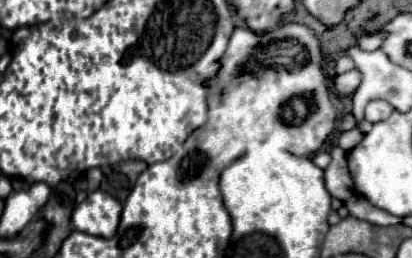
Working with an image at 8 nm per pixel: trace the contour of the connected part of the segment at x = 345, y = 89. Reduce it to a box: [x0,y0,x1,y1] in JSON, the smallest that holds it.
[336,69,362,95]

